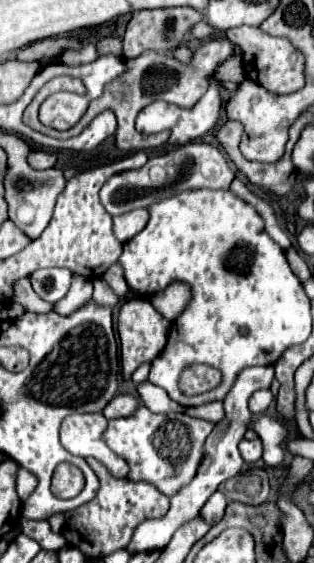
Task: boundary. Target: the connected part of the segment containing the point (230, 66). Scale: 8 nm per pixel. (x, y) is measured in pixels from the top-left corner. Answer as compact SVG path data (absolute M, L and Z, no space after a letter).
M231 55L227 61L223 61L223 65L219 65L219 69L215 69L215 79L219 81L233 81L233 83L241 83L245 79L245 69L243 69L243 61L235 55Z

